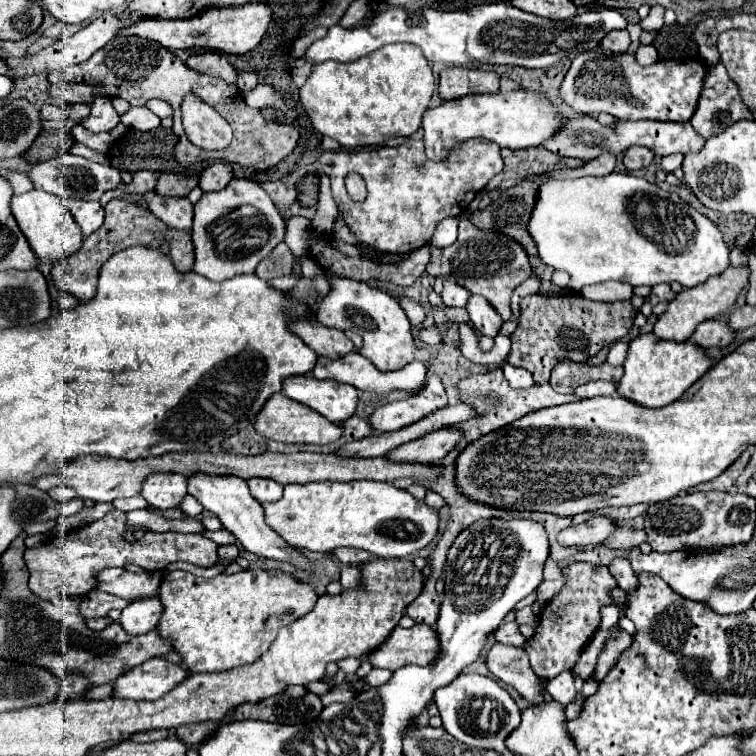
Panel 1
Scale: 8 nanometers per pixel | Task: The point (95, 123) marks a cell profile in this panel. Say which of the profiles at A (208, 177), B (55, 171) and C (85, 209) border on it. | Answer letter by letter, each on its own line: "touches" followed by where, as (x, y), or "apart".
A: apart
B: apart
C: apart

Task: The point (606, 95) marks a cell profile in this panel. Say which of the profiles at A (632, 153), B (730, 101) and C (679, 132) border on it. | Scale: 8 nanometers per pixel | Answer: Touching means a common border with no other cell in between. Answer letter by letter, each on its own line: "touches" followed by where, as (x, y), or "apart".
A: apart
B: touches (699, 93)
C: touches (653, 119)

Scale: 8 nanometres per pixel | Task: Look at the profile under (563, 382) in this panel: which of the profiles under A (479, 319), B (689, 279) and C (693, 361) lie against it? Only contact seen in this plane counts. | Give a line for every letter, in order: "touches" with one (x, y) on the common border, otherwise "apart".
A: apart
B: apart
C: touches (622, 373)

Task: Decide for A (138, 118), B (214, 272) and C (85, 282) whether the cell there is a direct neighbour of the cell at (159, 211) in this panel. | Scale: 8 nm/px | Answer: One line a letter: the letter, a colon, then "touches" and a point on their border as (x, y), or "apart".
A: apart
B: touches (192, 217)
C: touches (165, 223)

